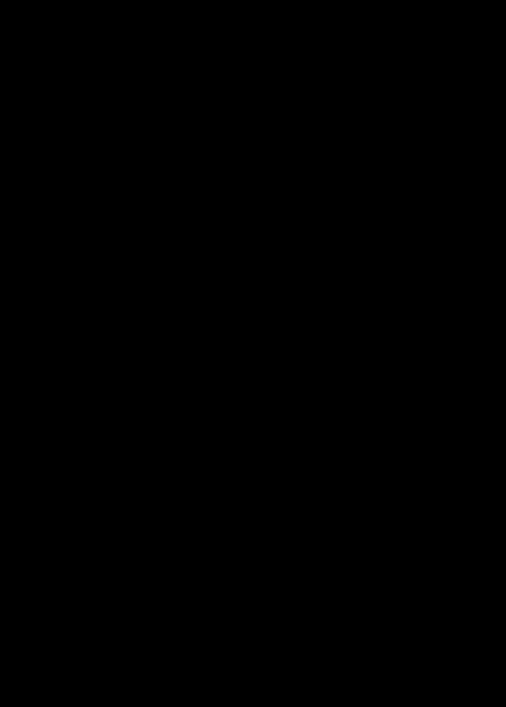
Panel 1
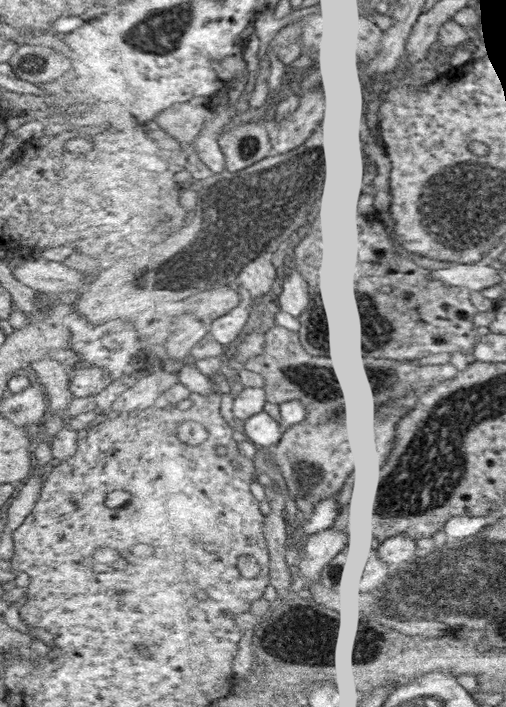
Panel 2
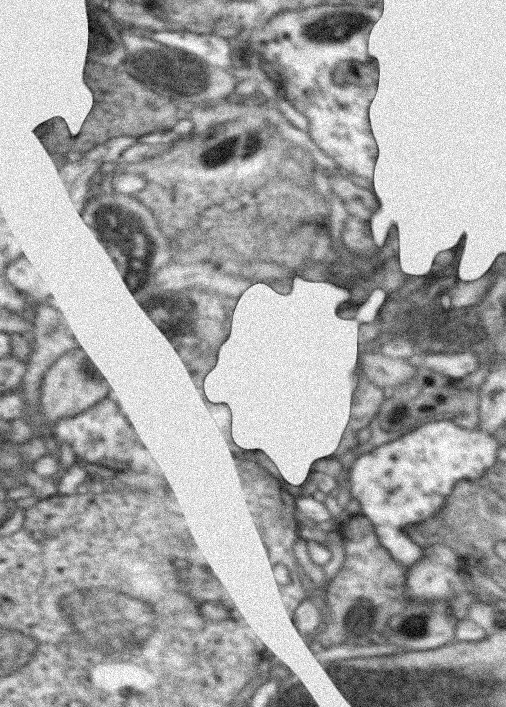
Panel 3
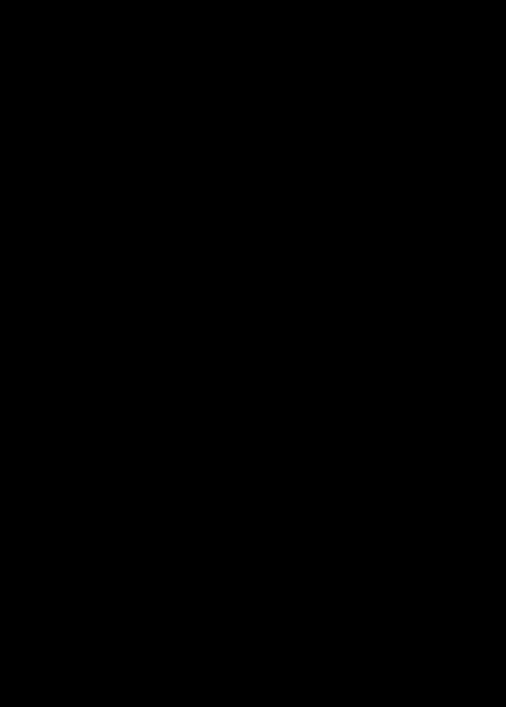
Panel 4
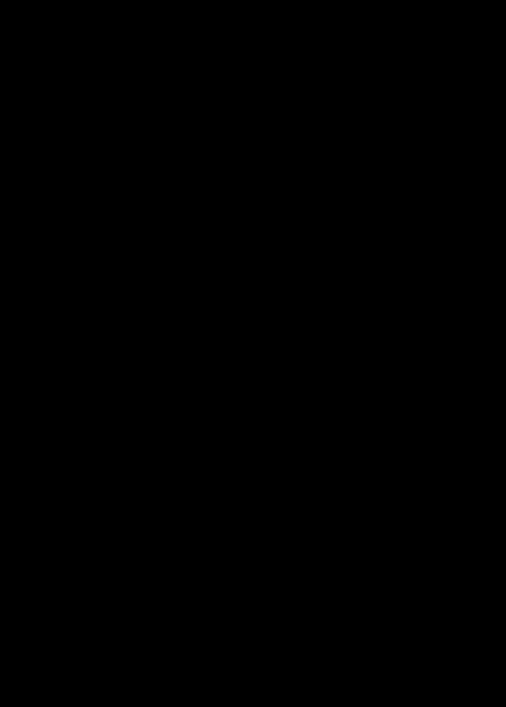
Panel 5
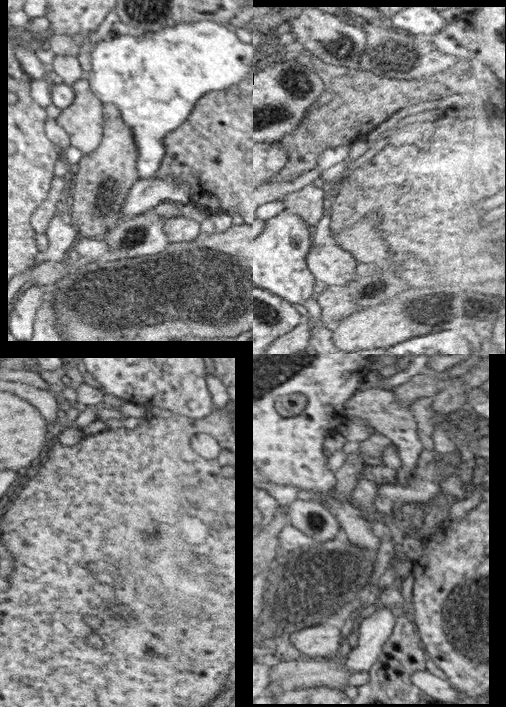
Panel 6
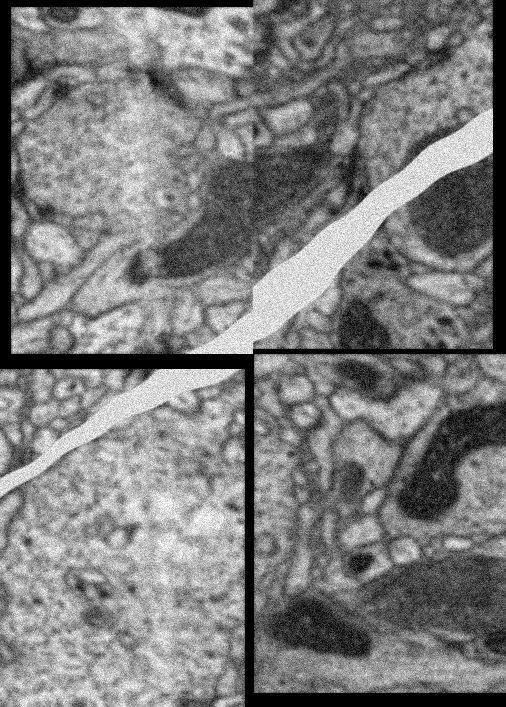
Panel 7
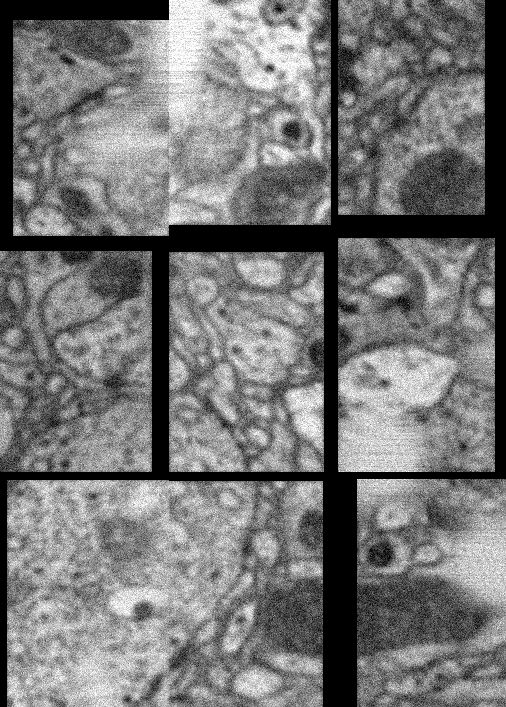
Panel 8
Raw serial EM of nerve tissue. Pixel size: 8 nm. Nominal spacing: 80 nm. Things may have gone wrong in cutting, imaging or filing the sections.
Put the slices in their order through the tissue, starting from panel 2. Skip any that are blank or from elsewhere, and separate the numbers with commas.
2, 7, 6, 8, 3

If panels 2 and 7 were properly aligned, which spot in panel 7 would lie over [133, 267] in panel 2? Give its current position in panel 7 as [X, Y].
[139, 249]

